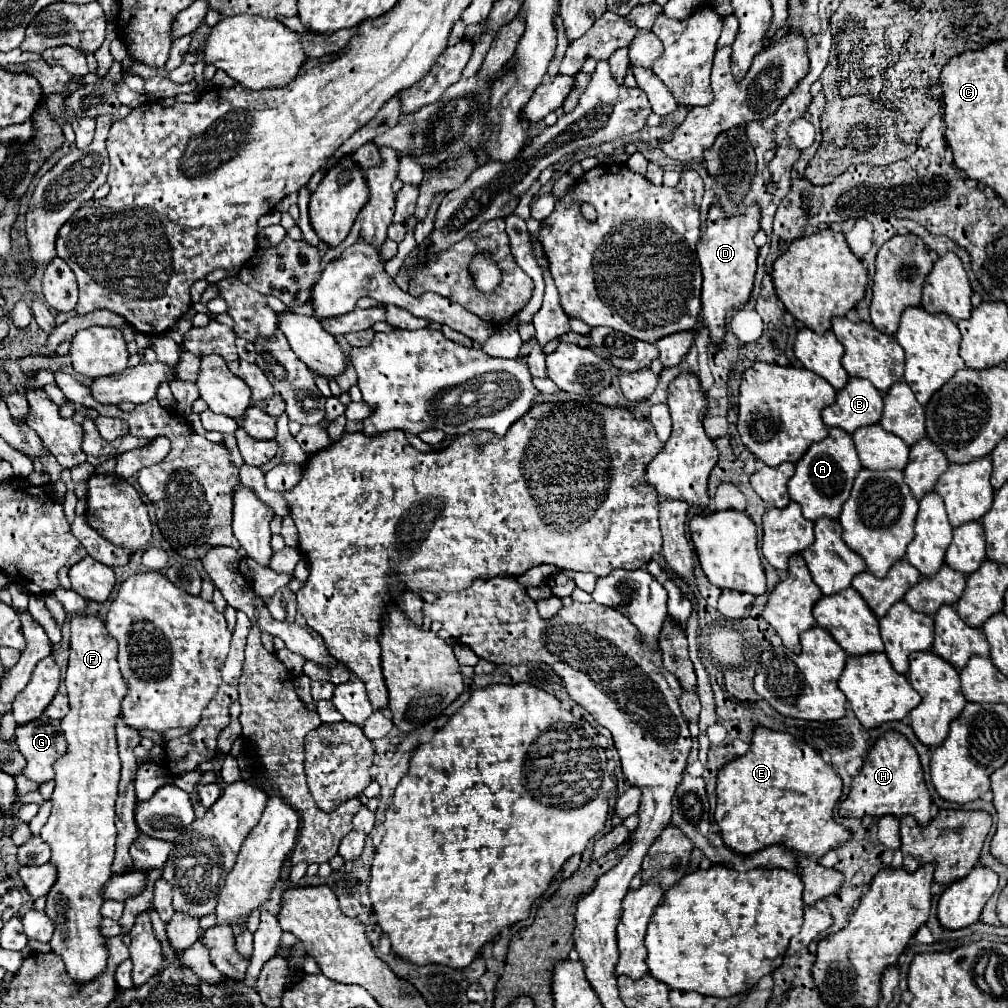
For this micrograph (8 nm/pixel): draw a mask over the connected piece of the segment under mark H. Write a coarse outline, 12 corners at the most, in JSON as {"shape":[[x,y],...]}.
{"shape":[[888,731],[840,805],[848,817],[930,821],[914,745]]}

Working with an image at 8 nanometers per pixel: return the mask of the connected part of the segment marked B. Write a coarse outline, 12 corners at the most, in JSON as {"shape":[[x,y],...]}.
{"shape":[[850,377],[822,409],[828,427],[854,433],[878,423],[882,393]]}

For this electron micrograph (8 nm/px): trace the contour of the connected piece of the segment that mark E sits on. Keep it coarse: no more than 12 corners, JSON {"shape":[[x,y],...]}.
{"shape":[[754,731],[718,771],[714,819],[740,855],[822,857],[852,833],[840,775],[788,733]]}

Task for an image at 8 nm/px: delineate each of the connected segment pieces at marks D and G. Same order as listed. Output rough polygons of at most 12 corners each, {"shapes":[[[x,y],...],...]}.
{"shapes":[[[710,207],[696,245],[700,323],[714,345],[726,313],[750,299],[760,229],[756,207]],[[46,715],[16,727],[22,775],[54,779],[66,753],[60,721]]]}

